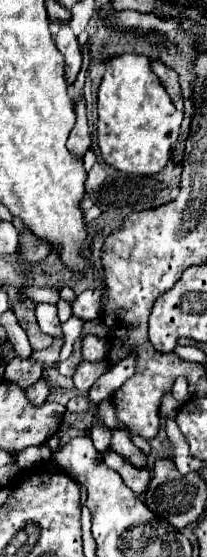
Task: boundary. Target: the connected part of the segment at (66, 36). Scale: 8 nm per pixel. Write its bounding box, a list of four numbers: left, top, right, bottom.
[52,20,82,82]

